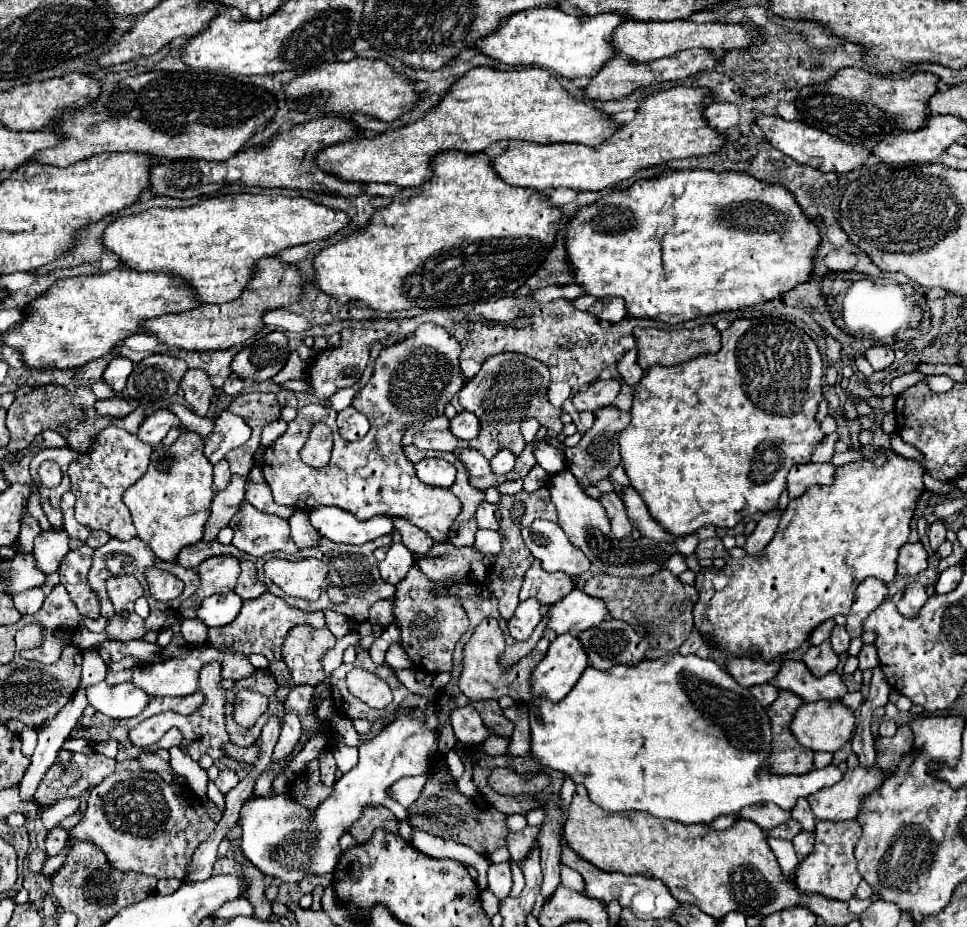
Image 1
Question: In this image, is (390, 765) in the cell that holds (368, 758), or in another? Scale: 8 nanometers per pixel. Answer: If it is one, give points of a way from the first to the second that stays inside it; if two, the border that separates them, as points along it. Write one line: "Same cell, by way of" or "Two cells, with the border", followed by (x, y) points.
Same cell, by way of (377, 769)

